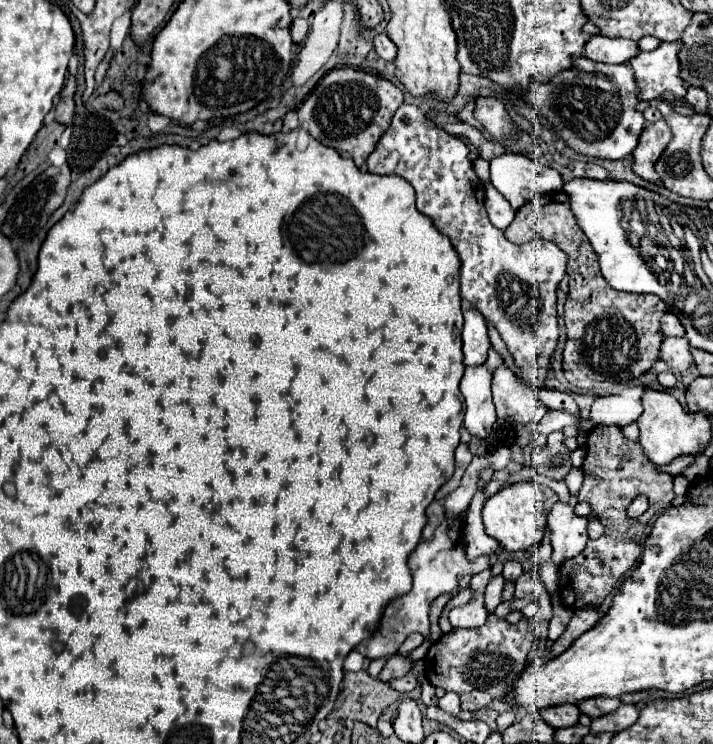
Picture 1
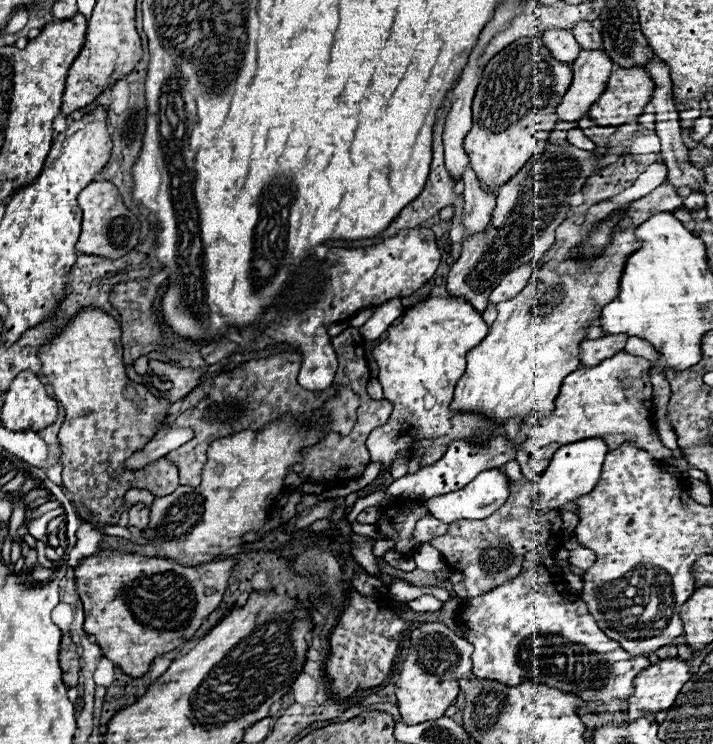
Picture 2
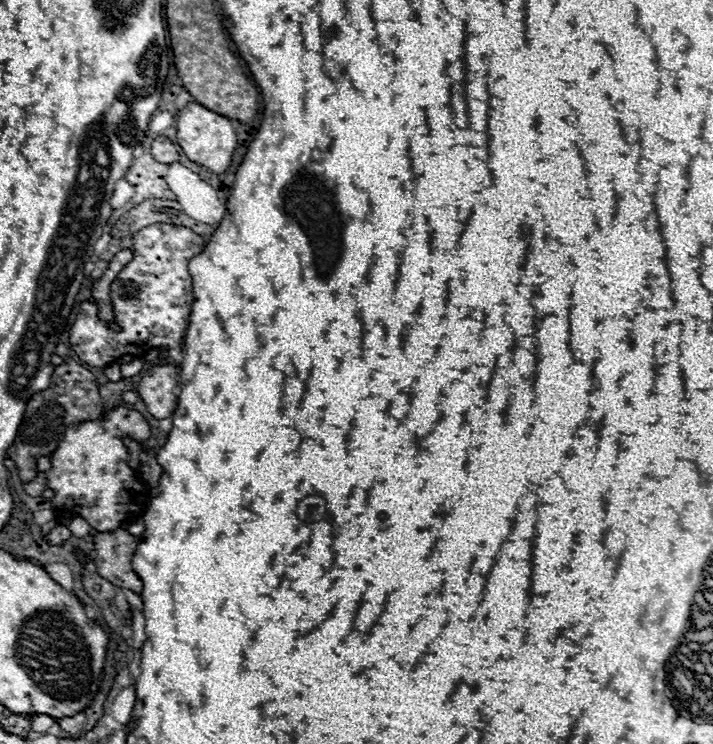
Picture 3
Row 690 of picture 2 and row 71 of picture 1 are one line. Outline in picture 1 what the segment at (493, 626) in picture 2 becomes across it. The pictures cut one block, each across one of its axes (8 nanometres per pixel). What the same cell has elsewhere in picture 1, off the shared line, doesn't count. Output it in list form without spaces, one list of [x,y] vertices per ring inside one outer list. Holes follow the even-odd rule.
[[[582,56],[582,66],[560,72],[550,84],[534,84],[524,100],[540,112],[556,134],[578,154],[620,160],[632,154],[644,130],[644,116],[636,112],[638,86],[628,64],[600,64]]]

